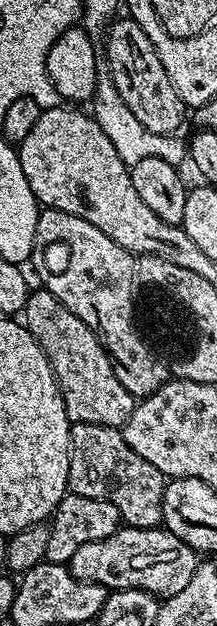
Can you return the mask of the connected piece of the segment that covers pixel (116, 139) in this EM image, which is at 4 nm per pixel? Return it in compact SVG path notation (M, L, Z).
M101 59L97 62L97 85L96 93L91 101L91 113L103 133L111 140L111 145L115 146L115 151L130 167L143 161L145 157L159 157L160 160L168 164L179 167L184 164L187 157L186 142L177 135L163 135L151 133L149 129L136 120L135 115L127 108L126 102L119 96L119 91L115 89L112 77L109 75L109 65Z

